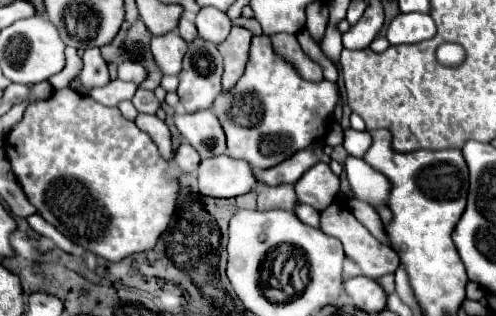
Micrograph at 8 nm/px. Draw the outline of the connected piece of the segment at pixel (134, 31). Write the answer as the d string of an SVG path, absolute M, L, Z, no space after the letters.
M137 20L127 30L127 36L125 36L123 48L121 48L121 58L117 62L121 62L121 60L137 60L137 62L141 62L149 72L147 80L141 86L147 88L147 90L153 90L153 88L159 86L163 74L157 68L157 64L155 64L155 60L153 60L153 56L149 52L149 42L151 42L151 32L147 30L147 26L141 20Z

